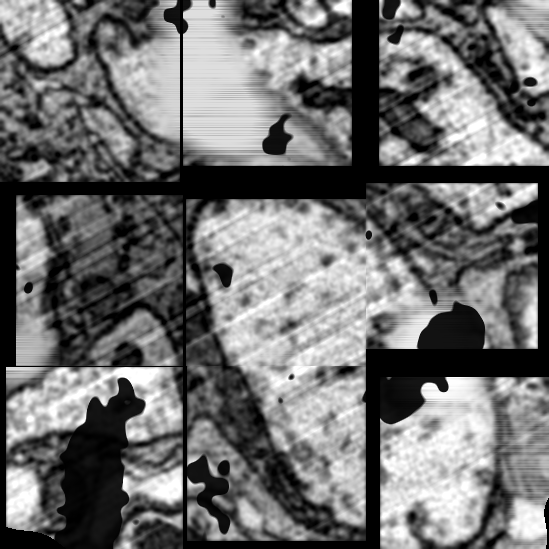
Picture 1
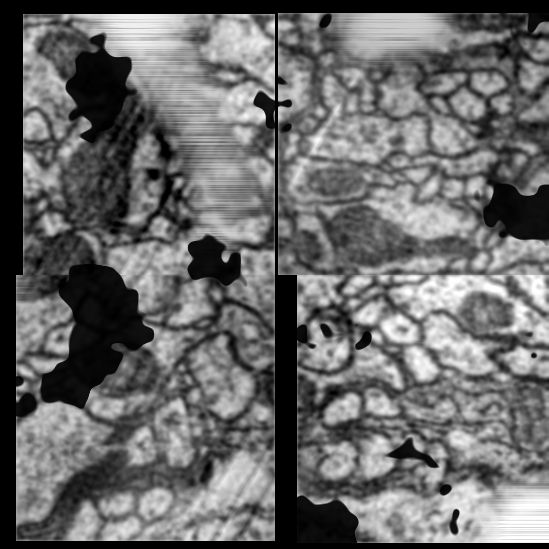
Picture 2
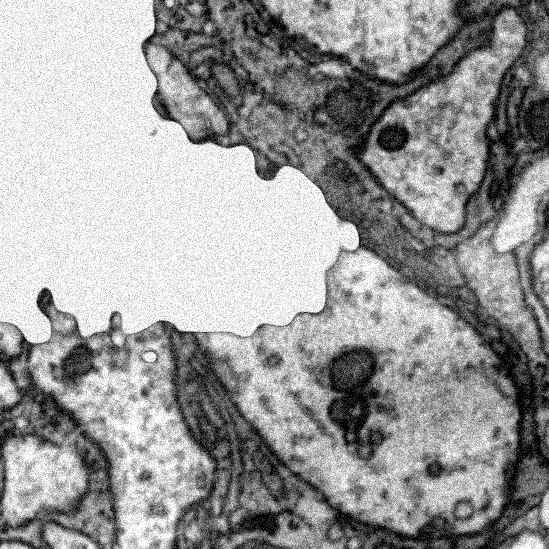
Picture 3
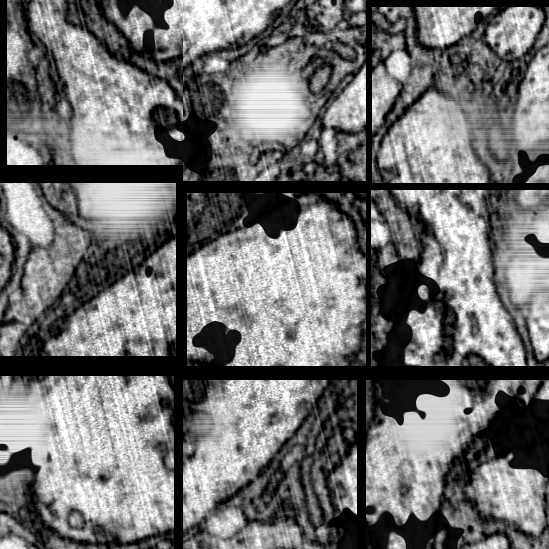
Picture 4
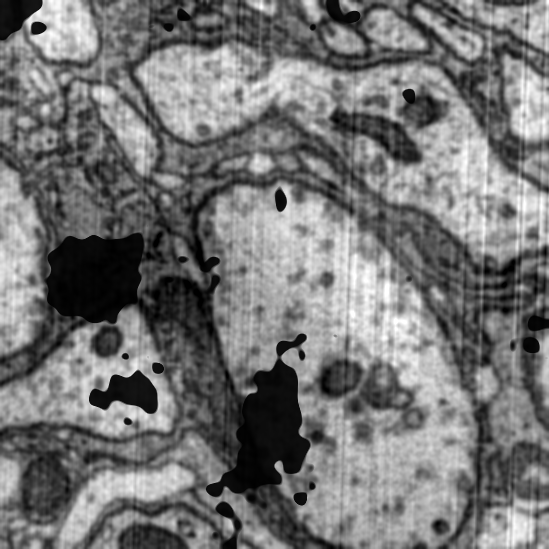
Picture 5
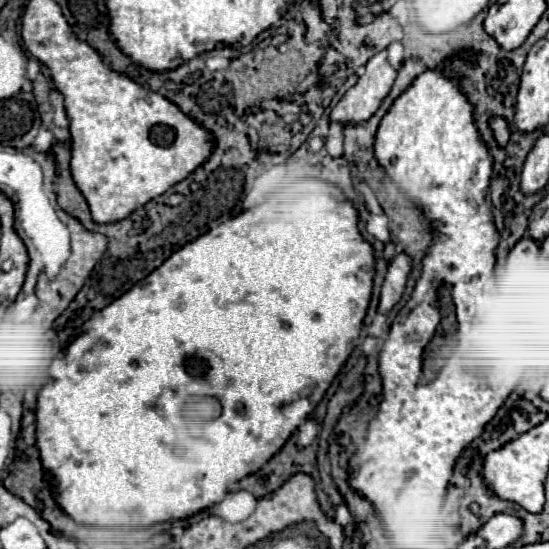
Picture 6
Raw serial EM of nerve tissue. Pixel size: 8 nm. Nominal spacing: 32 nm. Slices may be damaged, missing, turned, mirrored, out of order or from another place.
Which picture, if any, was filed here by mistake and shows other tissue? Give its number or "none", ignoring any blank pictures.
2

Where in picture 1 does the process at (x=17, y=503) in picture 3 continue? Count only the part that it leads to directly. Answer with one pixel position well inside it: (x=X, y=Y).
(x=537, y=71)

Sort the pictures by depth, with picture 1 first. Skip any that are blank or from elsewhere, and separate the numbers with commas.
1, 6, 5, 4, 3

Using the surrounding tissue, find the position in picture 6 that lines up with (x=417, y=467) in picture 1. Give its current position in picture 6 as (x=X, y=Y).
(x=130, y=444)

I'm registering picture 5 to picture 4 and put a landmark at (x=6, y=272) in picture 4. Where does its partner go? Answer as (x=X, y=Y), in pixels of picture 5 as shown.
(x=203, y=525)

